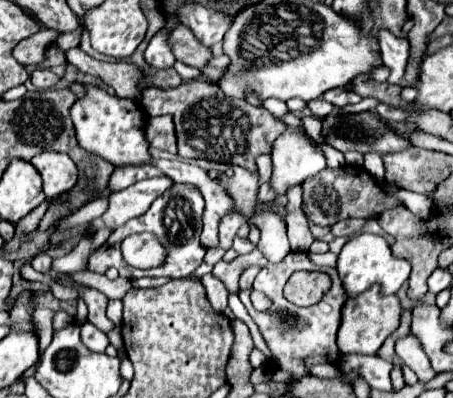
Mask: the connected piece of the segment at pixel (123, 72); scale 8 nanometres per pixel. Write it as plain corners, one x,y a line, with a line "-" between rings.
81,48
67,50
67,62
77,66
81,72
101,78
105,84
115,88
115,94
121,98
141,98
141,90
137,88
137,78
141,78
141,70
127,62
101,62
85,54

